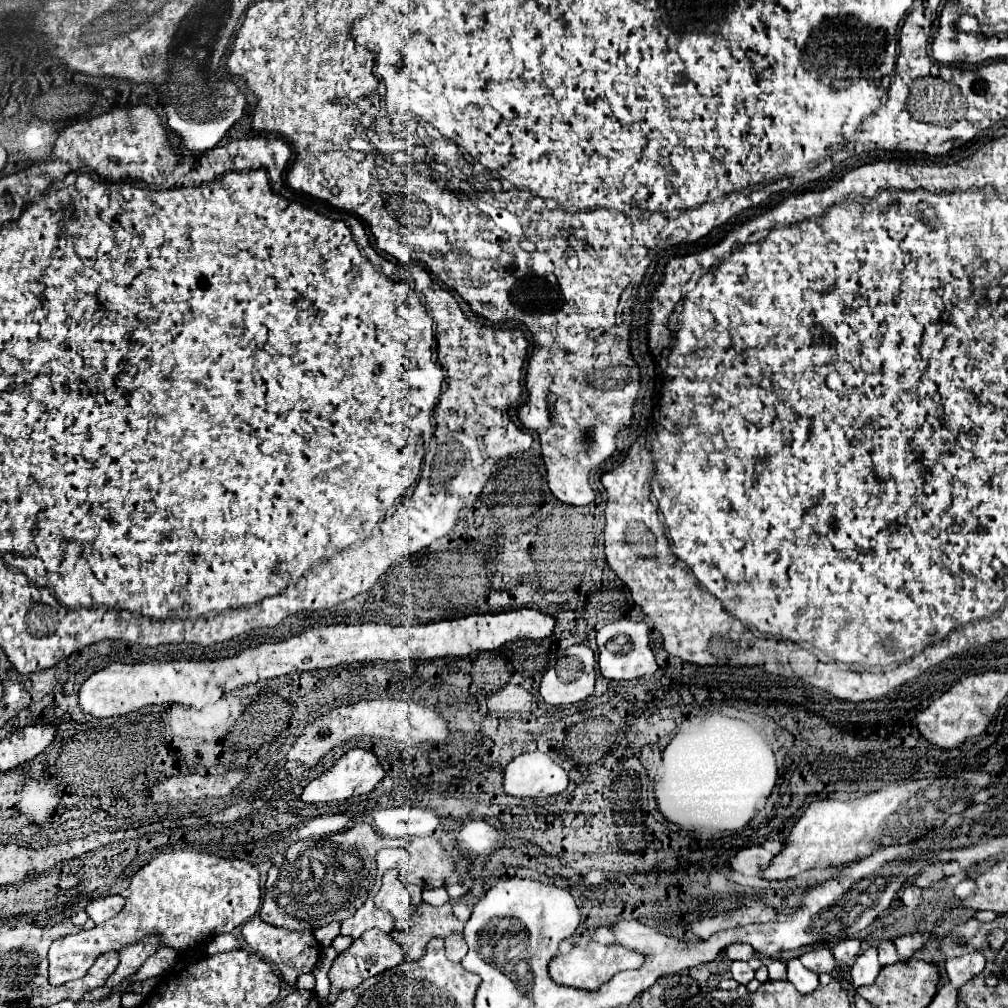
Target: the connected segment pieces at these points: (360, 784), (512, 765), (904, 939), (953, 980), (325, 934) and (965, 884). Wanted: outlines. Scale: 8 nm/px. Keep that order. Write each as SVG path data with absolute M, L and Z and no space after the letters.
M350 749L346 755L342 755L336 765L310 781L302 791L304 803L328 803L328 801L346 801L350 797L360 797L364 793L370 793L378 781L384 777L384 769L380 767L376 755L366 749Z
M534 751L512 759L504 769L502 791L522 799L542 799L566 789L568 775L546 753Z
M912 933L912 935L900 935L900 937L896 937L894 939L894 945L896 945L896 951L898 951L898 955L902 957L902 959L910 959L918 949L920 949L920 945L922 943L926 943L930 939L930 935L928 933Z
M978 951L948 959L946 971L948 971L950 987L954 987L954 991L958 991L966 981L970 981L974 975L978 975L984 969L984 965L986 965L986 961L984 961L982 953L978 953Z
M330 923L330 925L326 925L326 927L320 927L320 929L314 931L314 935L316 935L316 939L320 941L322 947L328 947L328 945L332 945L334 937L340 935L340 933L338 933L338 923Z
M964 879L964 881L960 881L954 888L954 894L958 899L963 900L966 899L974 889L976 889L974 879Z

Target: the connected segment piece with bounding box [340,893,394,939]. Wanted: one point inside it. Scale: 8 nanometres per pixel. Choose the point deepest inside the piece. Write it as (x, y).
(367, 917)

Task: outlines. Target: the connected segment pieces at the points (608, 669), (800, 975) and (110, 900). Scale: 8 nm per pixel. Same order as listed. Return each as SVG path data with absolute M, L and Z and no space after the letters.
M620 619L614 623L604 625L598 635L598 665L600 673L604 679L610 681L630 681L630 679L640 679L644 675L652 675L658 671L658 665L654 661L654 653L650 649L648 641L648 627L644 623L634 623L630 619Z
M792 959L788 961L788 981L802 993L808 995L810 991L814 991L818 987L818 975L814 975L812 971L808 971L800 959Z
M110 895L110 897L104 897L104 899L90 901L84 911L88 913L88 917L94 923L104 923L104 921L112 919L120 911L122 905L124 905L124 899L120 895Z

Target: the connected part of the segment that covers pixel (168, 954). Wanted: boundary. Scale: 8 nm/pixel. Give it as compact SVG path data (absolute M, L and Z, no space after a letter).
M158 949L152 957L148 957L146 961L144 961L144 965L128 979L130 983L134 983L134 981L144 981L144 979L148 979L148 977L158 977L158 975L162 975L162 973L166 973L172 965L174 965L174 957L176 957L176 953L170 949Z

